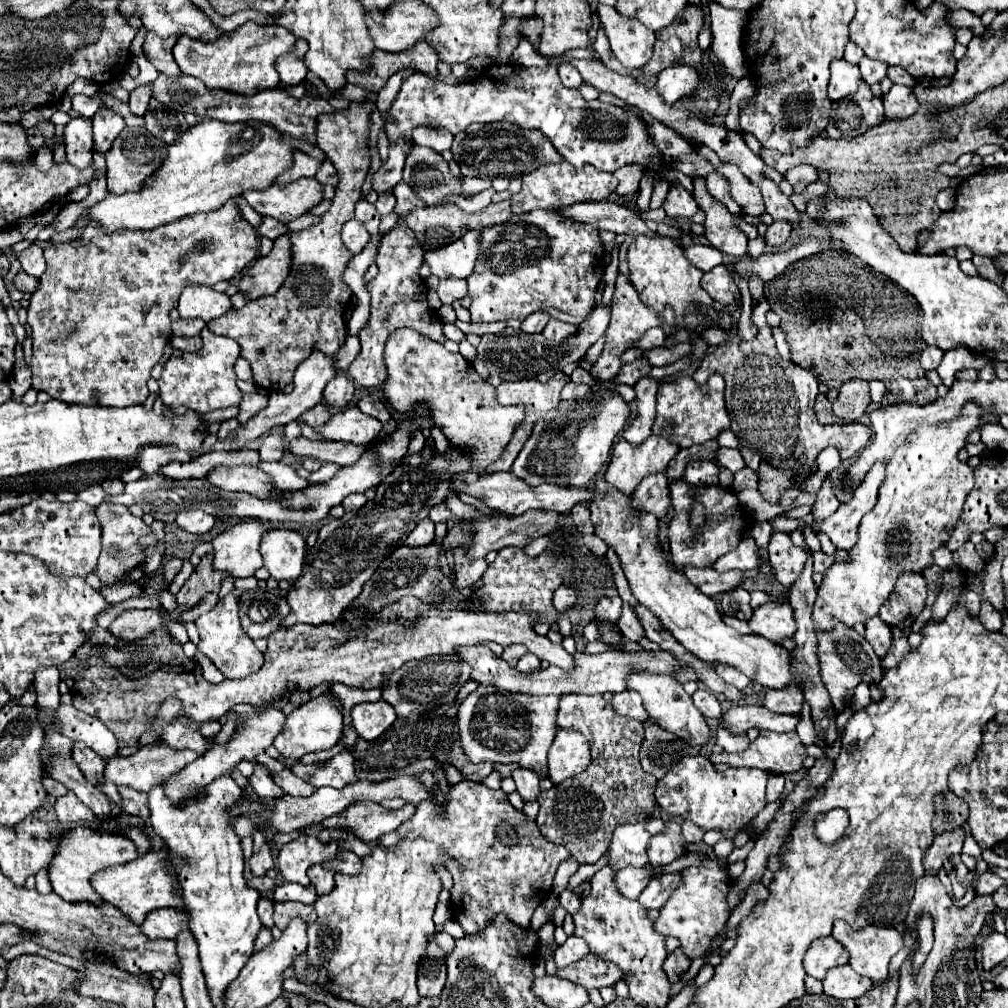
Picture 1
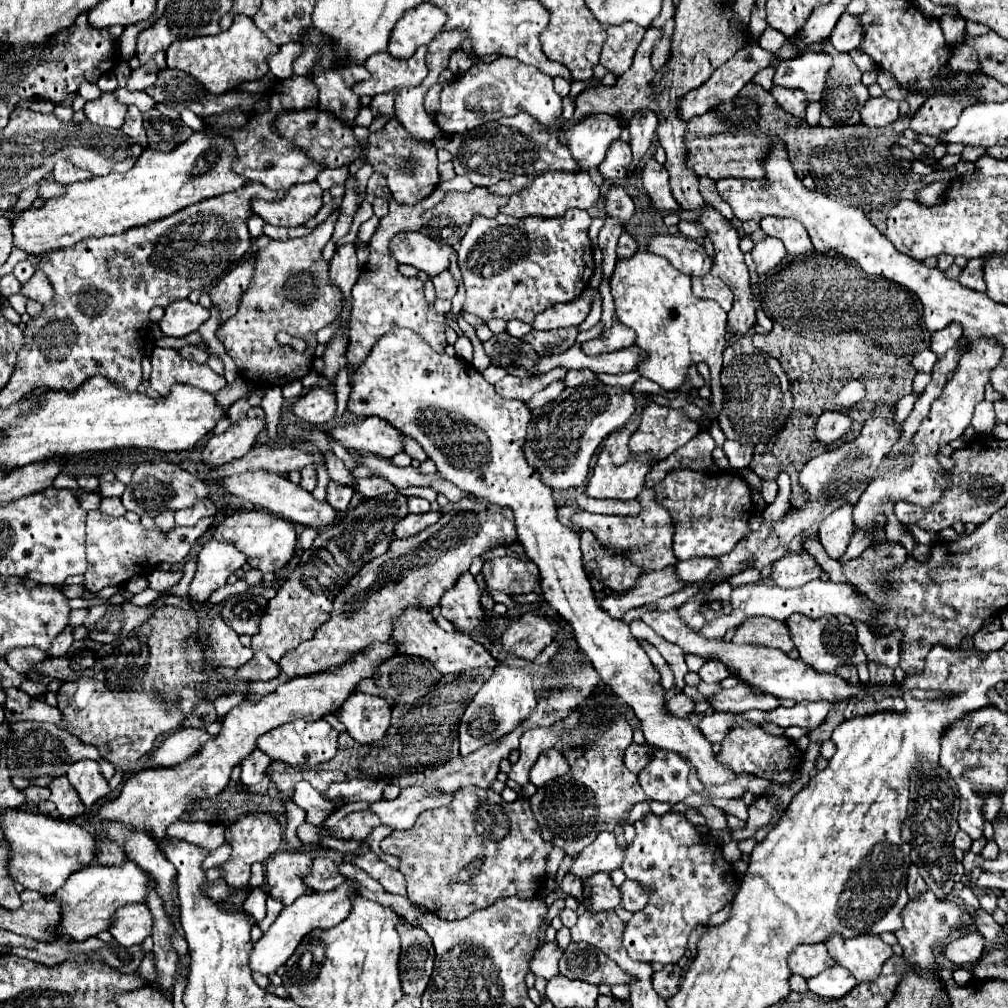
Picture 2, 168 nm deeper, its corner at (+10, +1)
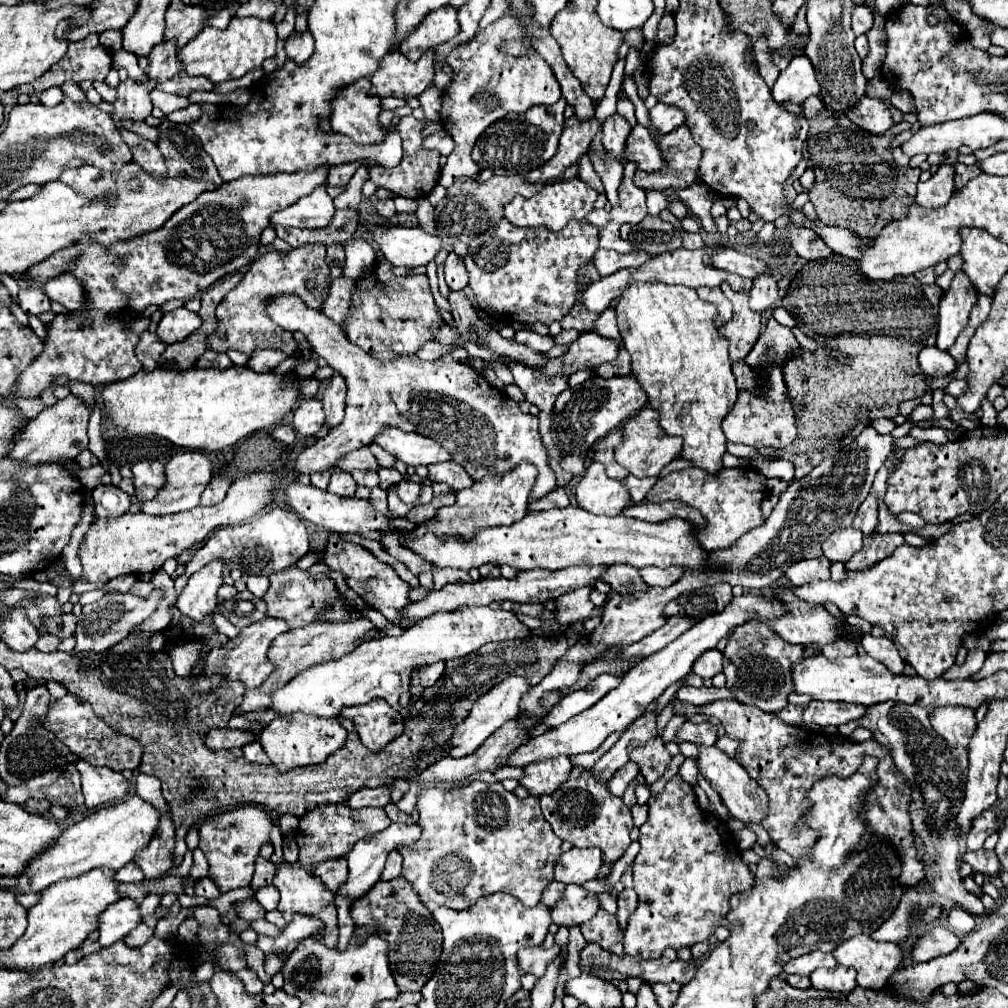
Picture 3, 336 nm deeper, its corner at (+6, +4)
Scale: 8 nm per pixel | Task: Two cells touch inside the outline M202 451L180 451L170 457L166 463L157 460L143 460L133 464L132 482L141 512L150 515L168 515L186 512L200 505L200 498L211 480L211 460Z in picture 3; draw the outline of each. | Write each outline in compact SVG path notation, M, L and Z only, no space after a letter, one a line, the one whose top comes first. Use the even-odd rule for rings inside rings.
M180 451L164 463L165 484L155 495L155 498L140 503L141 512L150 515L168 515L186 512L200 505L200 498L211 480L211 460L202 451Z
M143 460L133 464L132 482L134 482L138 503L155 498L159 489L165 484L164 463L157 460Z

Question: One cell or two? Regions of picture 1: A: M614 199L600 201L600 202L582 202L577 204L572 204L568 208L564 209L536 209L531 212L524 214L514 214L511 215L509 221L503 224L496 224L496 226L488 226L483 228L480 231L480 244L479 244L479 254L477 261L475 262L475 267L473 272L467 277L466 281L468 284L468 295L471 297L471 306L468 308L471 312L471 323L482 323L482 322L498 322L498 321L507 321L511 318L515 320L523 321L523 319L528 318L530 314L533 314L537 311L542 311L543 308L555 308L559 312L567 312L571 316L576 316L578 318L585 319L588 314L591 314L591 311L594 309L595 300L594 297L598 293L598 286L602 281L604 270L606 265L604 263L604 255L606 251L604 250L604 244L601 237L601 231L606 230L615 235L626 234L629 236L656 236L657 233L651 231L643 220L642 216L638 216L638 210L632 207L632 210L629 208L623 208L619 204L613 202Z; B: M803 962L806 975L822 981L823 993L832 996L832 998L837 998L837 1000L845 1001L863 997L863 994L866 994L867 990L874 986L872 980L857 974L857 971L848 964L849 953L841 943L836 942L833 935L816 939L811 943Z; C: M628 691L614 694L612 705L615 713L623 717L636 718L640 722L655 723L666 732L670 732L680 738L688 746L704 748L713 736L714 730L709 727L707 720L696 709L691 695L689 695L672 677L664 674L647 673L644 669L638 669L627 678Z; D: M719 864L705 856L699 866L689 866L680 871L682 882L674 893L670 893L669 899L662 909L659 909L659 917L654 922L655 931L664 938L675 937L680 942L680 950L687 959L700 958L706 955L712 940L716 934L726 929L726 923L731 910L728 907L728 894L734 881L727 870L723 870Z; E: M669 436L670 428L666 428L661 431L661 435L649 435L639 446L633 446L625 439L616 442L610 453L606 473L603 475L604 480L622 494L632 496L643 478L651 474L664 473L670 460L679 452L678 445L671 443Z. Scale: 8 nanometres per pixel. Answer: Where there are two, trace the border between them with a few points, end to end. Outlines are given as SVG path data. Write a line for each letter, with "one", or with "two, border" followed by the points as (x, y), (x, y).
A: two, border (556, 210), (566, 217), (588, 223), (600, 231)
B: two, border (847, 963), (831, 967), (822, 978), (822, 981)
C: two, border (628, 691), (633, 690), (639, 696), (646, 711), (648, 721)
D: one
E: one

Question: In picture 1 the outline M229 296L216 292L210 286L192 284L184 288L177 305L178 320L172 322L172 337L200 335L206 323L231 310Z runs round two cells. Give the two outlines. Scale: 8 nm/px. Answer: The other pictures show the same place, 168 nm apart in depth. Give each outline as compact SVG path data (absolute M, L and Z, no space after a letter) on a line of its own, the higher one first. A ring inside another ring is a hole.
M192 284L184 288L177 305L182 320L201 319L209 323L231 310L229 296L216 292L210 286Z
M179 318L172 322L172 337L195 337L200 335L201 330L206 327L206 322L201 319L182 320Z

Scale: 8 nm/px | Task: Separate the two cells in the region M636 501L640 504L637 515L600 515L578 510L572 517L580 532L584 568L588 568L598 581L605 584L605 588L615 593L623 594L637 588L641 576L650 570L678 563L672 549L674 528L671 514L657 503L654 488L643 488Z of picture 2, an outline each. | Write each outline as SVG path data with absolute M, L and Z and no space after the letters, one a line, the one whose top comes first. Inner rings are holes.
M643 488L636 498L640 504L640 513L637 515L600 515L578 510L572 517L573 524L578 530L588 529L593 532L599 541L606 546L624 550L635 559L636 565L645 566L648 571L664 569L669 565L676 565L672 549L672 538L674 535L671 514L661 504L657 503L654 488Z
M588 529L579 532L584 568L615 593L623 594L637 588L641 576L648 573L645 566L636 565L635 559L624 550L606 546Z

